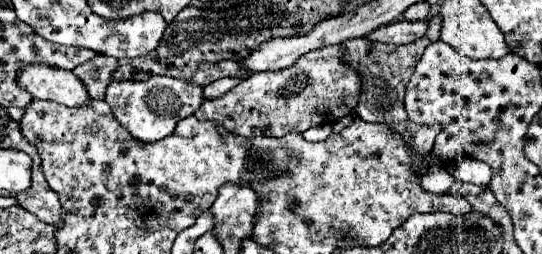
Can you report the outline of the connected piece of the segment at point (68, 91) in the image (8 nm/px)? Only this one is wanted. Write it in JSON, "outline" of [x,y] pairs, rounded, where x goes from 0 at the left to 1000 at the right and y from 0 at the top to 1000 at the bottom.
{"outline":[[[54,252],[54,268],[35,283],[31,331],[65,386],[98,394],[116,417],[161,417],[168,402],[157,331],[127,276]]]}

